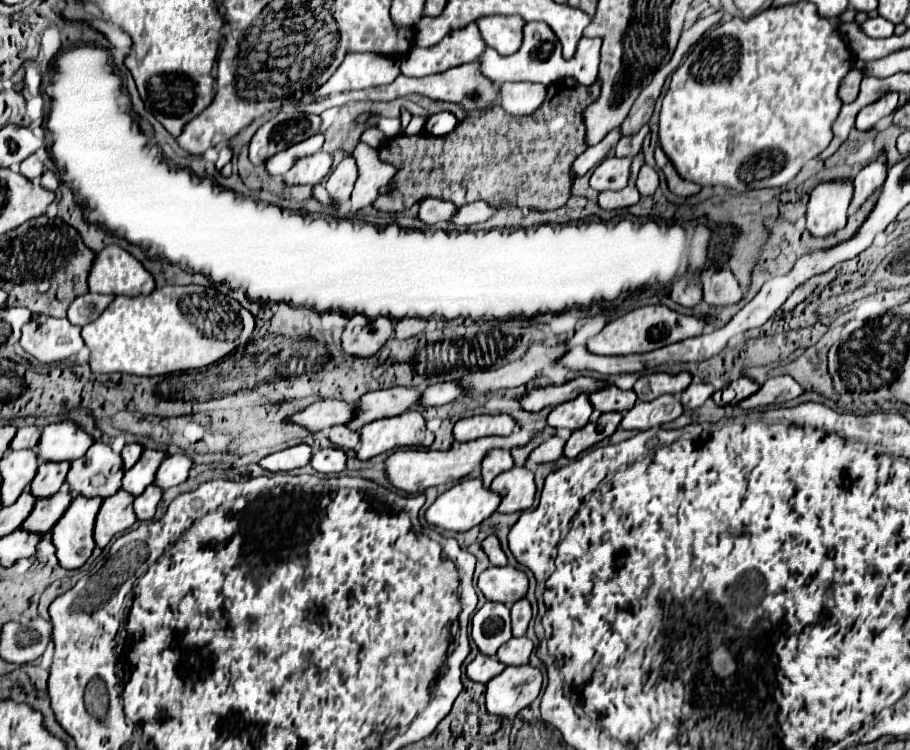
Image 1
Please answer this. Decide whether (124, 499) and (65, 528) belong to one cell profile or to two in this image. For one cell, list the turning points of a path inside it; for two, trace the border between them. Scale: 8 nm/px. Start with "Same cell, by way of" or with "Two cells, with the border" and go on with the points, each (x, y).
Two cells, with the border (96, 546), (93, 538), (94, 523), (97, 514), (101, 509), (103, 499)

